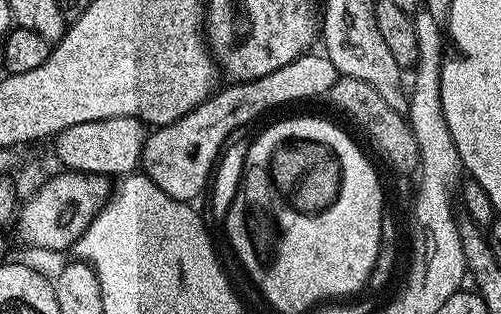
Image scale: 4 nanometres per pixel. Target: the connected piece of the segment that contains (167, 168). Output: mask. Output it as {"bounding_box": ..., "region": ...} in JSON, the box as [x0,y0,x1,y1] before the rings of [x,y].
{"bounding_box":[141,52,340,202],"region":[[[317,52],[304,53],[292,63],[280,67],[280,71],[272,71],[254,81],[227,84],[227,89],[219,88],[207,101],[188,111],[188,115],[167,125],[157,126],[144,143],[141,172],[152,179],[152,183],[156,183],[164,195],[177,201],[193,202],[193,197],[205,191],[222,144],[241,125],[256,120],[265,109],[274,109],[289,101],[302,101],[305,97],[325,98],[329,94],[340,75],[327,57]]]}

